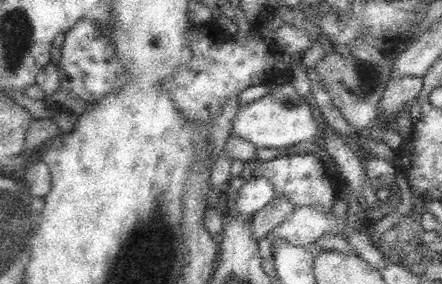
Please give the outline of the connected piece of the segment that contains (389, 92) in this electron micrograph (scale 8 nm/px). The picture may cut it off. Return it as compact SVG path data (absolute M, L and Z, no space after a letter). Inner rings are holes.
M424 75L400 76L400 78L391 76L380 102L383 112L381 121L390 124L398 111L417 98L422 90L423 82Z

